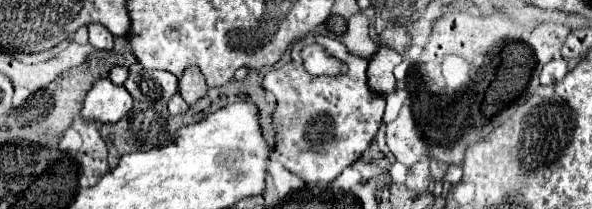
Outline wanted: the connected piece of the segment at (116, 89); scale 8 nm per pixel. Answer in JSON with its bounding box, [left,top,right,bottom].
[82,78,132,124]

